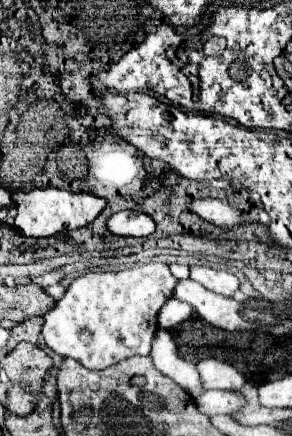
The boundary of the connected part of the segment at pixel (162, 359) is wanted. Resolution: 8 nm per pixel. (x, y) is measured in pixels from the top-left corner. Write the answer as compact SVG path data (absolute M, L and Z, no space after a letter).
M159 328L153 338L151 358L157 370L161 370L165 376L169 376L173 382L177 382L189 396L199 398L203 392L201 378L197 374L195 364L181 360L177 352L177 345L173 335L168 330Z

